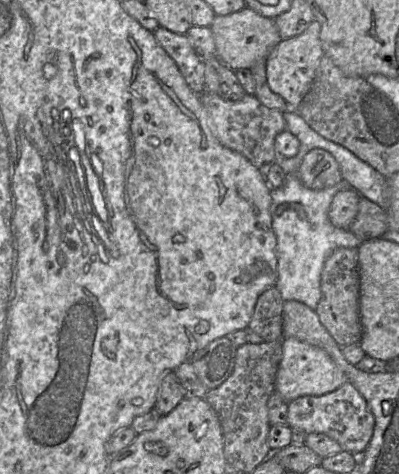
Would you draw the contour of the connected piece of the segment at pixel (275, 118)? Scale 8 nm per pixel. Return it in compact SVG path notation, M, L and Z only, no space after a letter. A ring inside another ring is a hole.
M205 91L198 95L207 111L209 126L222 145L240 153L258 169L277 162L274 141L277 134L286 129L283 112L264 106L254 95L247 93L237 101Z

